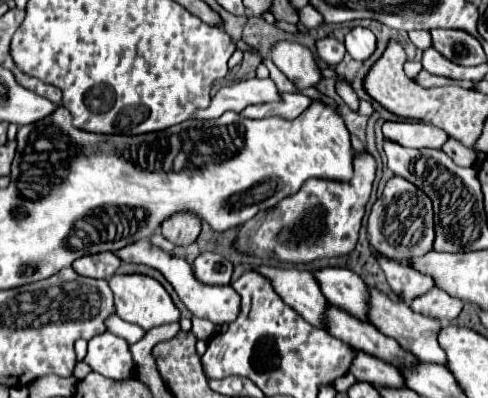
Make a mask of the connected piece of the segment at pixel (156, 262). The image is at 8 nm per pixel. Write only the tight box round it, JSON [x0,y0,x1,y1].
[116,239,240,325]

